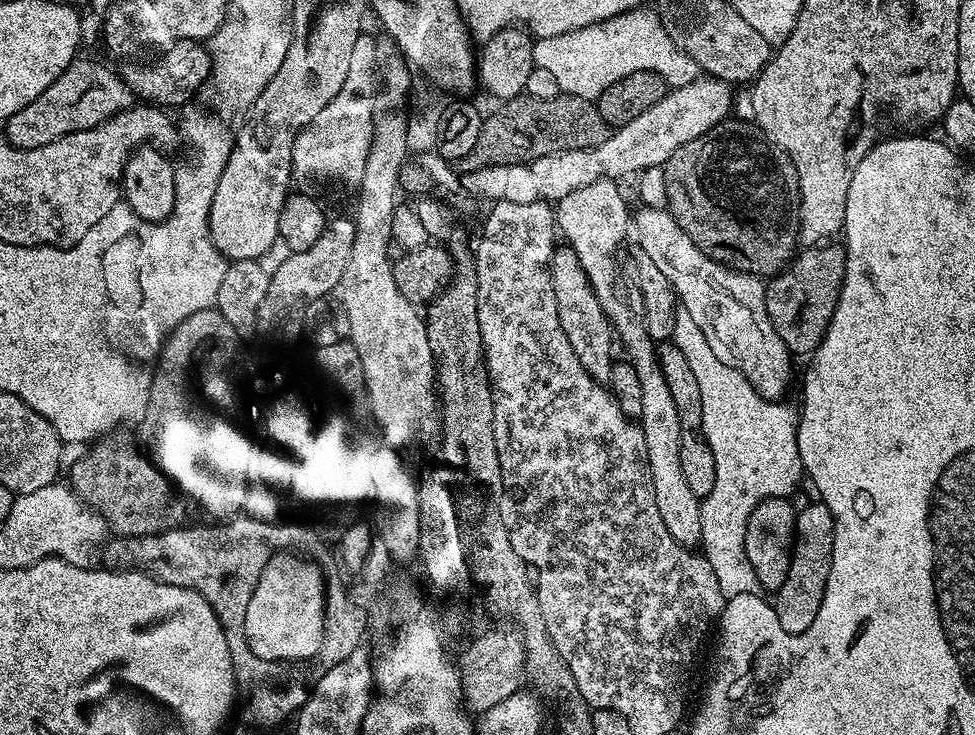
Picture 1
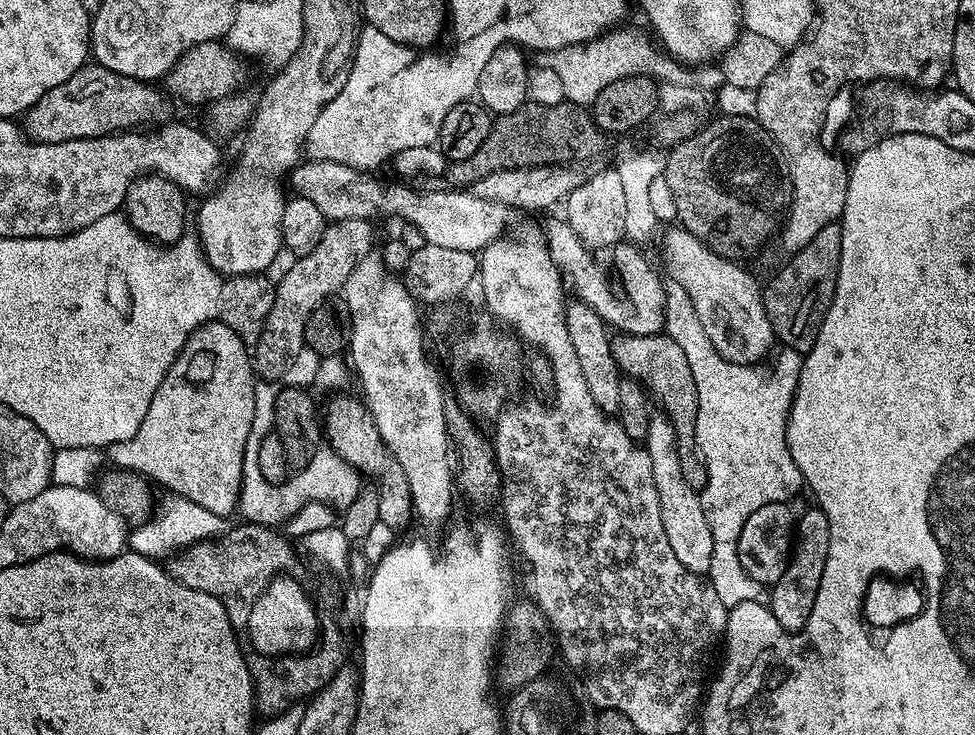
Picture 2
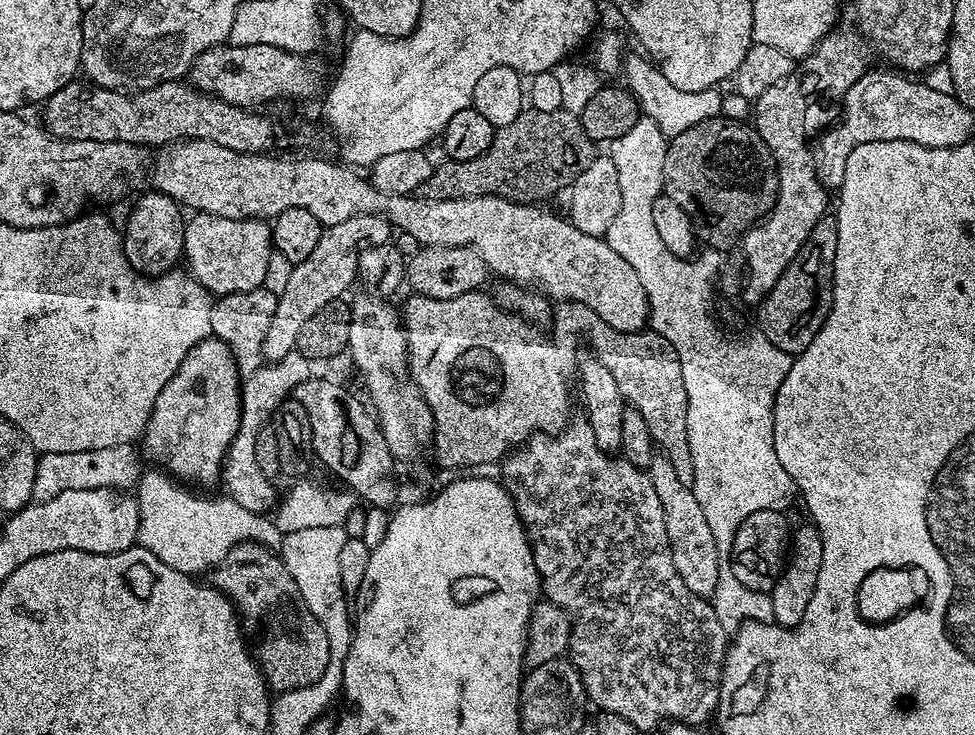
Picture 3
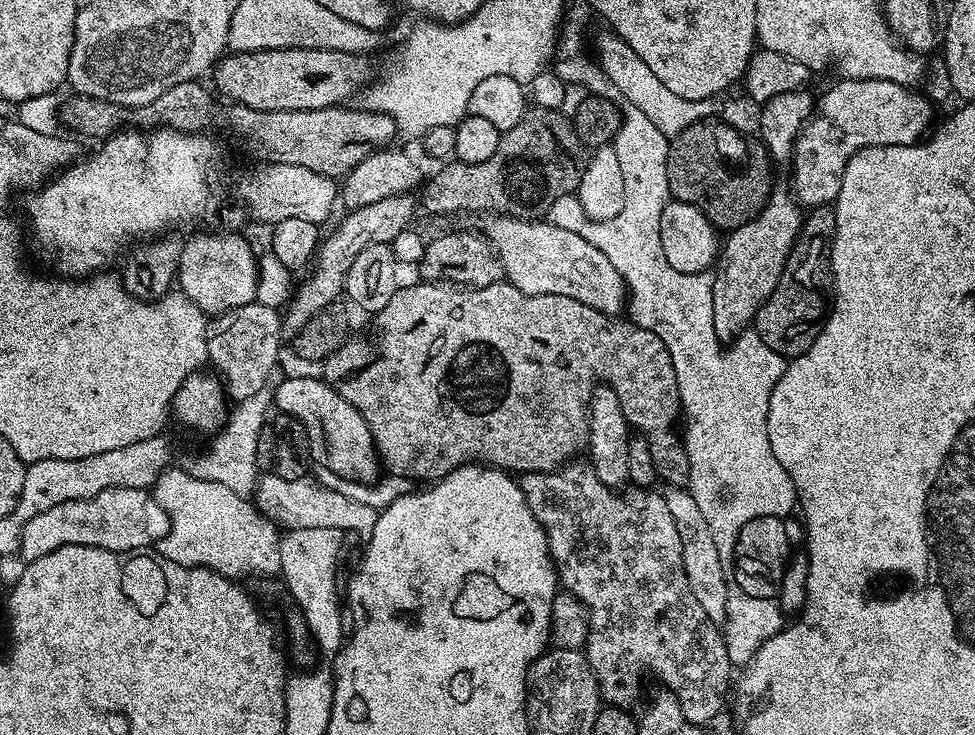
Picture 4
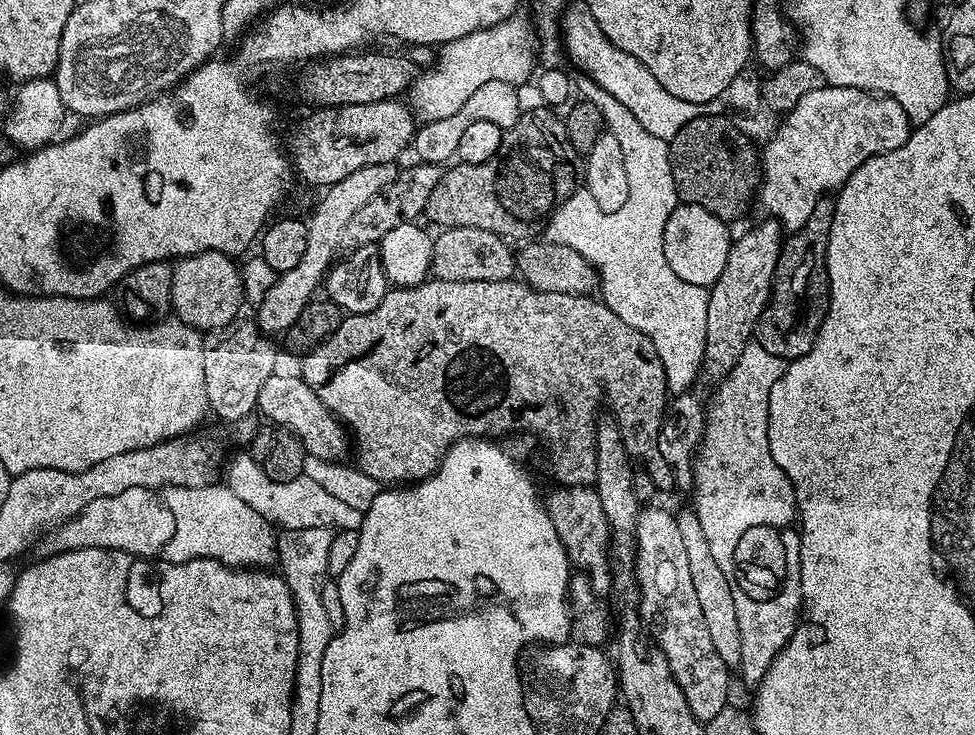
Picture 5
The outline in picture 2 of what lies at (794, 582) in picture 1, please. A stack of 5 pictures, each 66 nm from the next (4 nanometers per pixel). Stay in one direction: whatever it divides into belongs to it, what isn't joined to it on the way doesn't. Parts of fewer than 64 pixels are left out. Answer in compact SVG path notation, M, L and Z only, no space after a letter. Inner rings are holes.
M818 506L811 507L795 517L792 555L788 557L782 578L770 588L772 613L778 618L778 626L787 632L799 632L810 618L814 598L818 598L818 586L822 586L822 570L826 570L826 558L830 554L830 524L826 522L826 514Z

